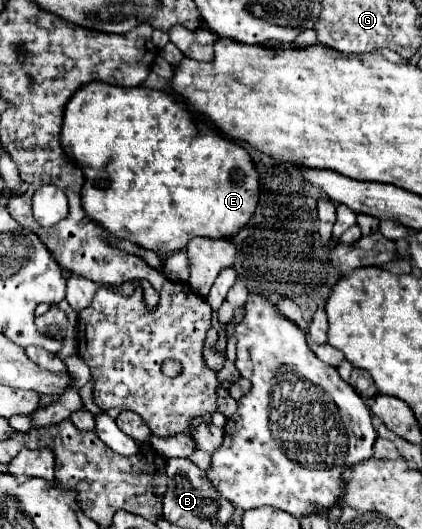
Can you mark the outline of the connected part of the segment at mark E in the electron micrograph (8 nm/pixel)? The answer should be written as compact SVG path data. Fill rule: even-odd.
M102 81L86 83L66 103L64 123L62 123L62 147L66 151L70 149L72 159L78 163L78 167L84 173L82 207L84 207L86 215L92 217L102 227L106 227L108 231L112 231L112 235L116 235L120 239L128 239L132 243L138 243L138 245L142 245L142 247L158 253L160 257L184 249L188 245L188 241L194 239L194 237L212 237L212 239L218 239L218 237L232 237L232 235L236 235L248 223L248 219L252 217L252 213L256 209L256 203L258 203L258 191L260 191L258 173L256 173L256 167L254 167L250 155L246 155L246 149L240 147L238 143L228 141L220 133L216 133L208 125L206 119L192 115L180 101L176 101L176 97L172 97L170 93L164 93L164 91L154 91L154 89L148 89L148 87L128 89L128 87L108 85L108 83L102 83Z

